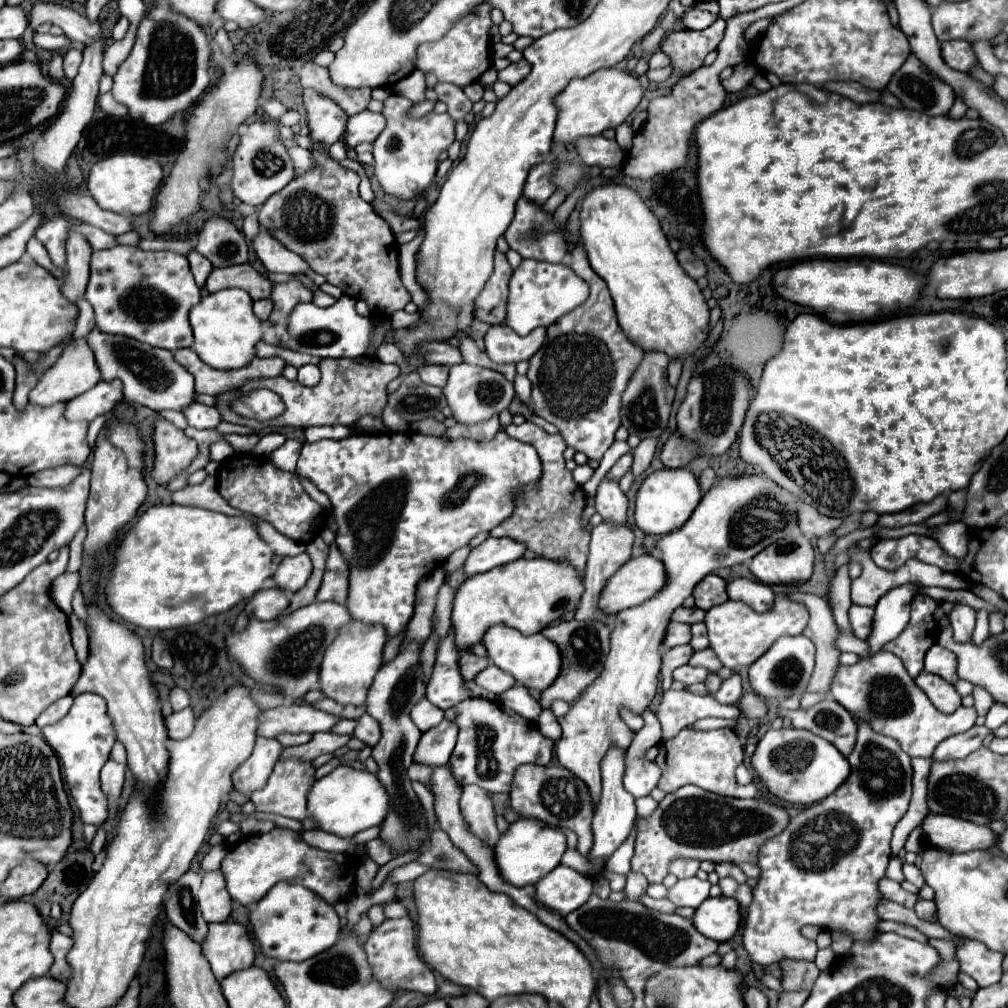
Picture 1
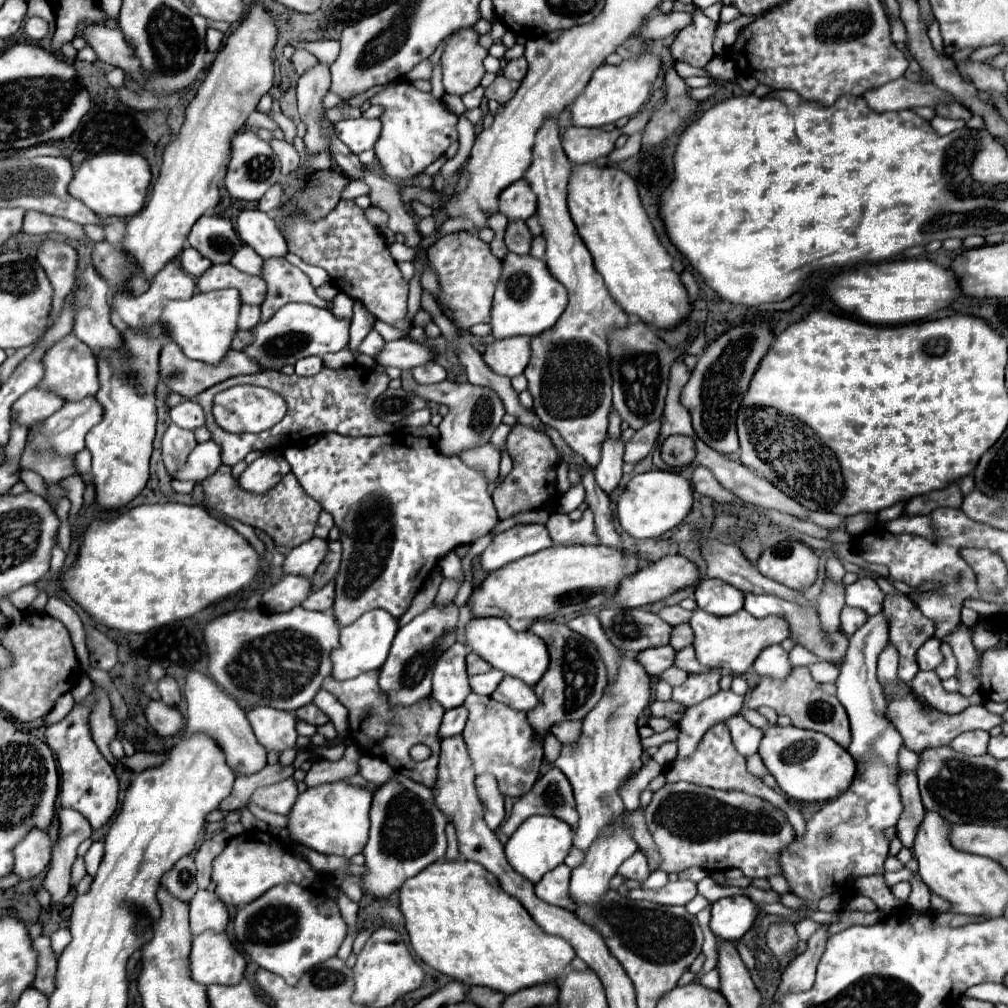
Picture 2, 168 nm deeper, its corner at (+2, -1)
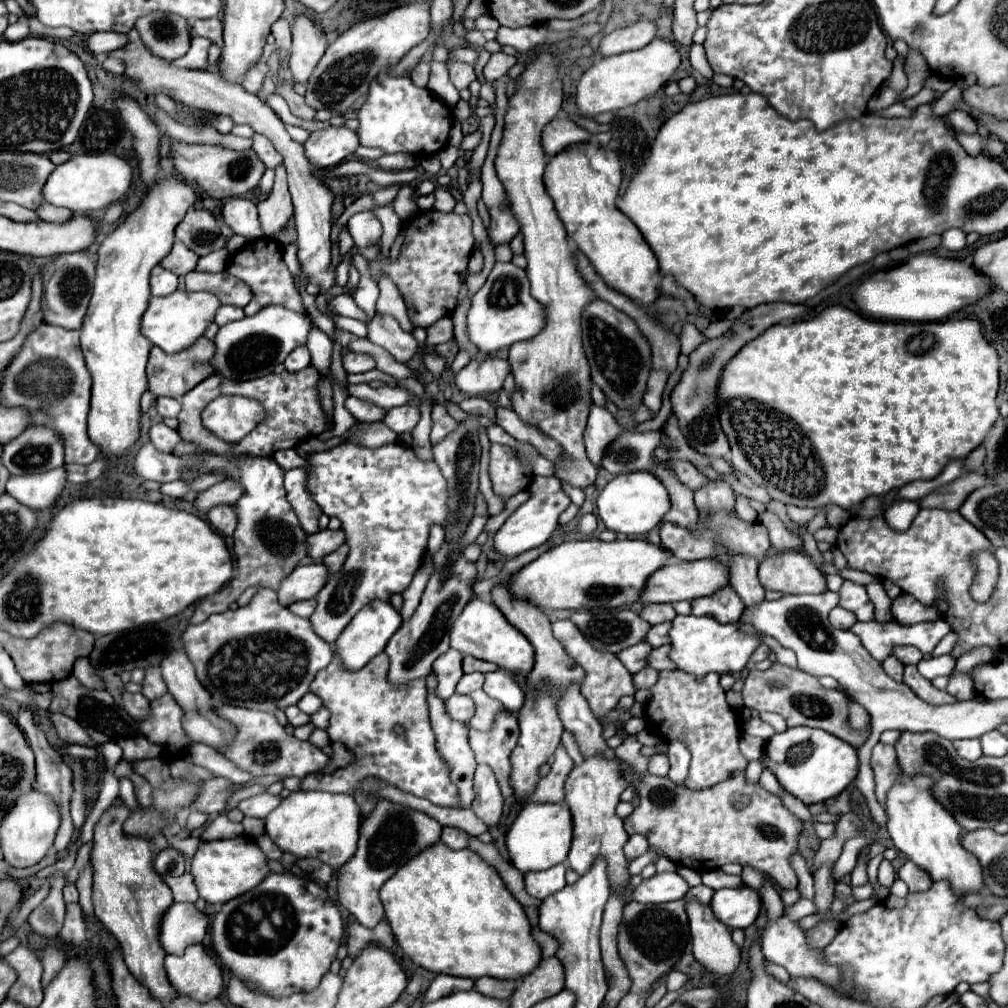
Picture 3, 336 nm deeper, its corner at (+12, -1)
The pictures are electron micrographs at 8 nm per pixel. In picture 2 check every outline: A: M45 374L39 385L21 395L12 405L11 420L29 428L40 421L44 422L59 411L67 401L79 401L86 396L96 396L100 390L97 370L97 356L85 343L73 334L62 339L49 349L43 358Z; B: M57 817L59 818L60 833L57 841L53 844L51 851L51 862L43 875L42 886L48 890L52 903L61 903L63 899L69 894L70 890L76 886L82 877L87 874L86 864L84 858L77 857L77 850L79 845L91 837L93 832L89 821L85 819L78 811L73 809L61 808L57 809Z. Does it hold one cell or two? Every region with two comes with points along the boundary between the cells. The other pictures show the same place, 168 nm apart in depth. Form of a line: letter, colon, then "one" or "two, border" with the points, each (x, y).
A: two, border (36, 386), (56, 392), (66, 401)
B: two, border (77, 857), (70, 867), (70, 885), (72, 887)

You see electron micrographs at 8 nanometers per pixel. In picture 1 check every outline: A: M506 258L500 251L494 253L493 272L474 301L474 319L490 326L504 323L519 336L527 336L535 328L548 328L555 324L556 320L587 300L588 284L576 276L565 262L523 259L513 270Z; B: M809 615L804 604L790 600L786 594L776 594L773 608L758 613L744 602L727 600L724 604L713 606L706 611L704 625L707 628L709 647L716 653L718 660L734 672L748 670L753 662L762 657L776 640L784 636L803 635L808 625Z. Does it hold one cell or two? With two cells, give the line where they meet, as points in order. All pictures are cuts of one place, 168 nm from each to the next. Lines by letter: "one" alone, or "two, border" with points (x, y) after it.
A: two, border (513, 270), (507, 282), (503, 322)
B: one

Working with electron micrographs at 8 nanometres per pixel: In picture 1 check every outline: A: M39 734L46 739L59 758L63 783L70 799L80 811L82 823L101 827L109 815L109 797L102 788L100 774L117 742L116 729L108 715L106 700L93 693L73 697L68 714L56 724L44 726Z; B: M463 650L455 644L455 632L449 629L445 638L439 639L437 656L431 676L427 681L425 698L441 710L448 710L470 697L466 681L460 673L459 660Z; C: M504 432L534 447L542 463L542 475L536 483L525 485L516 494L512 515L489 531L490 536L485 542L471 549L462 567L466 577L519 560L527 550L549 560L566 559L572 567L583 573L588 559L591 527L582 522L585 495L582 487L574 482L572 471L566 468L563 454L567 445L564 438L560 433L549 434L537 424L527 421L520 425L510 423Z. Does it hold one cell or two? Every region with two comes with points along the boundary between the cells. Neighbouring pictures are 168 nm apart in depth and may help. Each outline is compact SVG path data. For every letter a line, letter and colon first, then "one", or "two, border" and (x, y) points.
A: one
B: one
C: two, border (490, 535), (513, 538), (527, 549)

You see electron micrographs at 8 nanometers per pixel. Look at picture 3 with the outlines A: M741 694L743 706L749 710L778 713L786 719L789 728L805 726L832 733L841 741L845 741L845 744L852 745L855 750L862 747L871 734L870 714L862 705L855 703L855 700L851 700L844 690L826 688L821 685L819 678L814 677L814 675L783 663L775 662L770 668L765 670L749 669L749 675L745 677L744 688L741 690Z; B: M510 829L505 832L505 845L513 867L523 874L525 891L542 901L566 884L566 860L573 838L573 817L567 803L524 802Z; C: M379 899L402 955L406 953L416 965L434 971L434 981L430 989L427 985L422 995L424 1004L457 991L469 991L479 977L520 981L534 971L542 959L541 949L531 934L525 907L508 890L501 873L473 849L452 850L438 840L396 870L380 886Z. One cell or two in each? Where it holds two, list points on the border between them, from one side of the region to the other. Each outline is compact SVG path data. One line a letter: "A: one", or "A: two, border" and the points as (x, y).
A: two, border (851, 700), (848, 706), (849, 723), (856, 729), (869, 726)
B: two, border (565, 863), (560, 862), (551, 867), (528, 870), (522, 873)
C: two, border (434, 975), (444, 973), (455, 976), (467, 976), (474, 980)

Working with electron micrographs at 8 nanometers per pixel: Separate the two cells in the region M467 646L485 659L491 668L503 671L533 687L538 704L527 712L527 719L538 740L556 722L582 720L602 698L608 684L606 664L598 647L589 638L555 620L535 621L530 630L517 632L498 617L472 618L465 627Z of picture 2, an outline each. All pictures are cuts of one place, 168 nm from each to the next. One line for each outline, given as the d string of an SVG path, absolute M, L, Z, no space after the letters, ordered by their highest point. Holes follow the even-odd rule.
M498 617L472 618L465 627L467 646L485 659L491 668L503 671L509 677L516 677L530 687L535 687L550 665L550 655L546 643L532 631L517 632L508 622Z
M538 620L530 626L529 631L546 643L550 655L550 665L546 673L533 688L538 704L527 712L527 719L535 736L542 741L556 722L582 720L602 698L608 676L606 664L596 644L570 629L567 624L557 623L555 620Z

